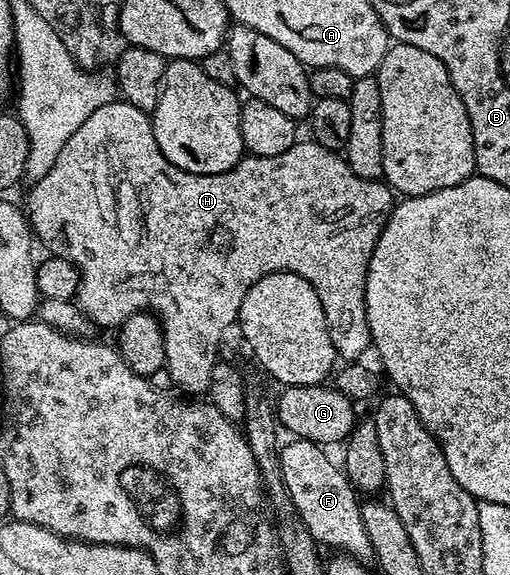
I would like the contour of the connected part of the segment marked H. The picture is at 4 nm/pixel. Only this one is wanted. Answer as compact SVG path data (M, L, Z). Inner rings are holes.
M113 100L102 104L102 108L97 108L96 111L88 117L82 128L78 128L78 132L74 132L74 136L70 136L70 140L66 140L66 144L62 148L62 152L58 156L58 160L54 162L54 168L50 168L50 172L46 172L46 176L35 179L31 183L32 191L28 194L28 206L26 205L26 217L29 226L32 227L33 235L45 246L45 251L51 252L57 258L65 258L75 264L80 269L80 286L76 289L75 301L78 303L81 310L84 311L84 315L88 318L89 322L100 326L112 326L112 328L119 328L126 319L135 314L142 314L145 312L151 312L160 319L160 327L164 330L164 343L166 344L166 367L169 372L169 376L172 378L172 386L177 390L185 390L188 394L200 394L203 395L205 391L209 389L211 384L211 376L214 372L214 368L218 363L218 356L216 356L216 349L220 346L220 341L224 338L224 333L228 329L237 325L240 317L240 305L242 300L246 296L246 292L254 285L258 280L262 280L262 276L267 274L273 274L279 270L292 270L296 274L302 276L302 280L306 280L314 288L314 292L318 292L318 300L322 300L322 312L326 312L326 328L330 332L330 340L334 344L336 349L337 359L340 360L360 360L364 354L364 349L369 349L372 337L370 336L370 328L368 327L368 321L366 320L366 307L364 306L364 285L366 284L366 276L368 275L368 265L370 264L370 258L374 252L374 248L378 244L378 236L382 232L384 226L388 222L388 215L392 212L394 205L394 194L391 189L383 181L375 178L363 178L358 176L350 168L348 159L344 157L343 153L327 150L325 146L320 146L317 142L311 140L298 140L290 148L286 148L286 152L282 152L282 156L258 156L253 158L251 156L245 156L241 158L238 164L234 164L234 168L230 168L226 172L218 172L217 174L195 174L194 172L186 172L182 168L178 168L174 164L170 164L170 160L166 160L166 156L162 156L162 152L158 148L158 140L154 140L154 128L152 127L152 119L147 113L138 108L134 108L134 104L125 102L123 100Z

